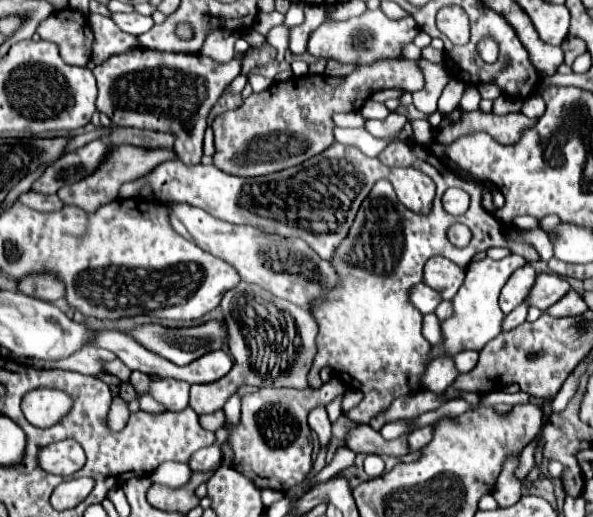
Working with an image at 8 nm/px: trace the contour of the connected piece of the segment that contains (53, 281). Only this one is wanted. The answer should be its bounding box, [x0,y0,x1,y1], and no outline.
[17,274,65,302]

